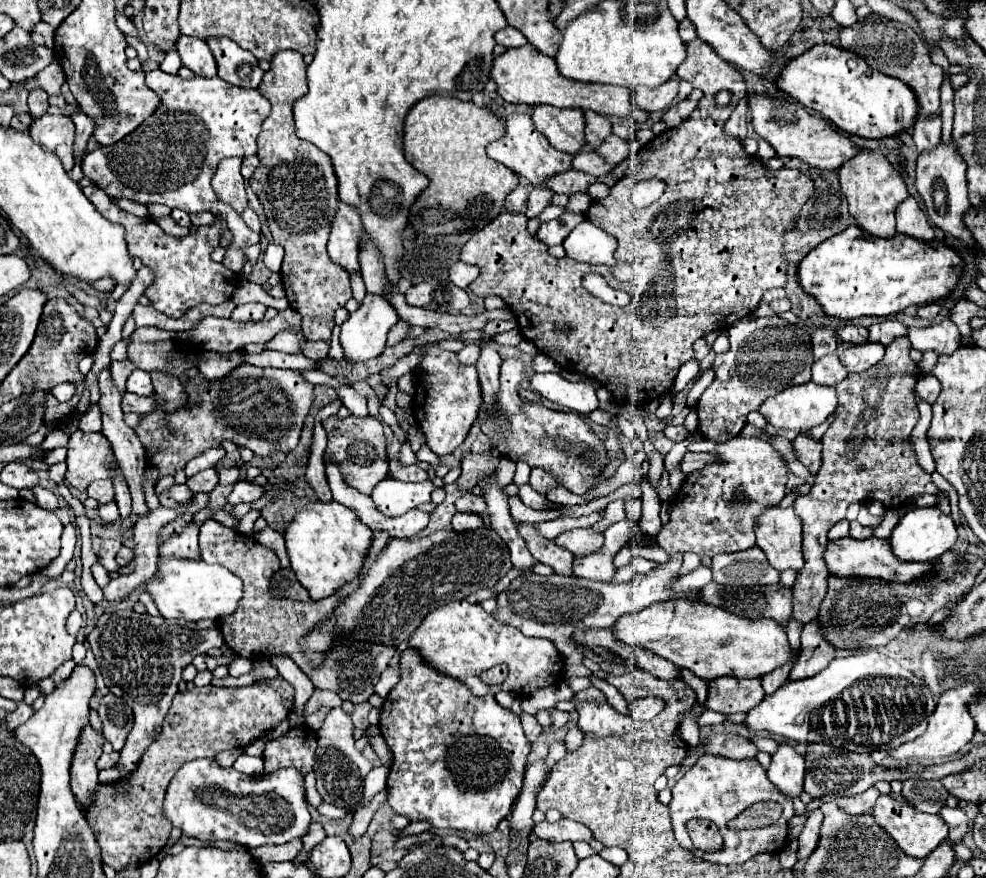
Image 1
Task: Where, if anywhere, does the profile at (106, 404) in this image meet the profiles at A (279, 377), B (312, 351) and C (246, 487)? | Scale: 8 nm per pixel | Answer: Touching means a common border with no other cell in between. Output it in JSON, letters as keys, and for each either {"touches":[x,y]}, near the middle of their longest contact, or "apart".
{"A":{"touches":[141,444]},"B":"apart","C":"apart"}

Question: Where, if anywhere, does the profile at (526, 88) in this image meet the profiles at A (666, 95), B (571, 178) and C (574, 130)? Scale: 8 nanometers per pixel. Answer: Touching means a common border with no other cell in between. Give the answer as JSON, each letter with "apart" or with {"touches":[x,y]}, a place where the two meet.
{"A":{"touches":[637,105]},"B":"apart","C":{"touches":[557,107]}}

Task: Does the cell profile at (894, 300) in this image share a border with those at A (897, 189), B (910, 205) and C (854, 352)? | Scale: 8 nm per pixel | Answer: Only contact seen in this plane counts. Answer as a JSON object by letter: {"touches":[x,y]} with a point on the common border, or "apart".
{"A":{"touches":[874,234]},"B":{"touches":[915,237]},"C":"apart"}

